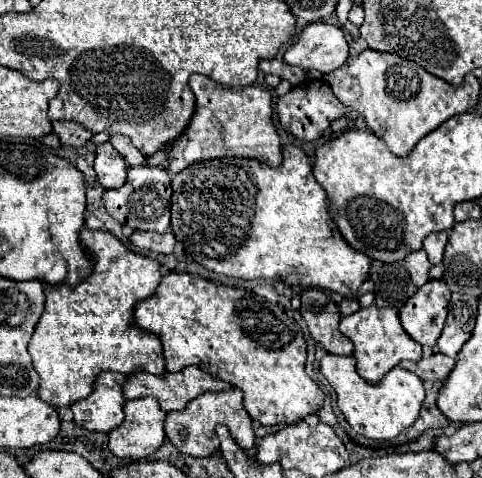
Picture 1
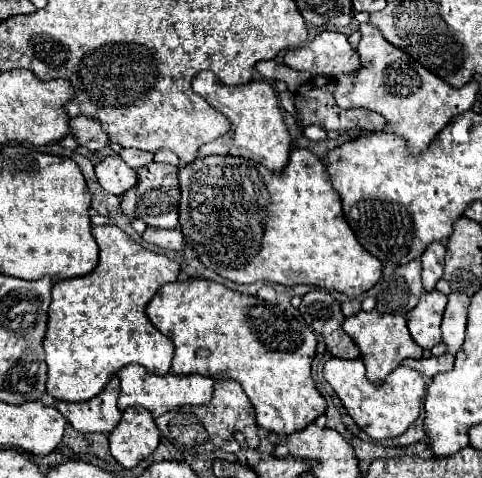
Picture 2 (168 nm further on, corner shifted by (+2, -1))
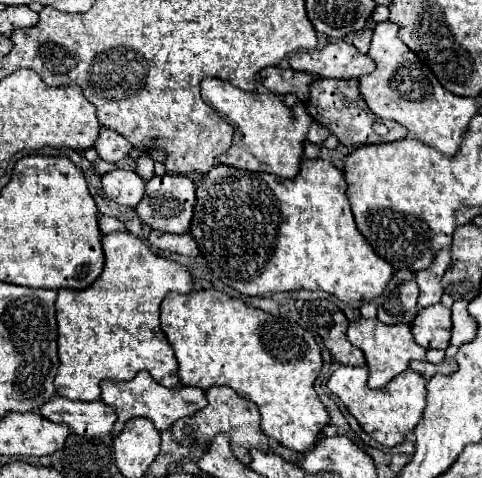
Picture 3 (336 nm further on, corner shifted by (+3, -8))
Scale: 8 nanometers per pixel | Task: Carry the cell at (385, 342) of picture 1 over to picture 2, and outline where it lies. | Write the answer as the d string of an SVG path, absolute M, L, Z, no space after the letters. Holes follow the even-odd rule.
M359 311L345 319L343 331L357 343L357 347L361 351L361 359L367 367L367 379L373 383L383 381L389 371L393 371L401 365L403 359L407 359L407 357L421 359L423 357L423 349L413 341L403 315L379 313L379 311Z

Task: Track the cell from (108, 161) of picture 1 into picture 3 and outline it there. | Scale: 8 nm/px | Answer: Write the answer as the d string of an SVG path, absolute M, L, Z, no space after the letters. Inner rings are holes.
M116 168L102 176L104 194L122 206L136 206L144 196L144 180L134 170Z

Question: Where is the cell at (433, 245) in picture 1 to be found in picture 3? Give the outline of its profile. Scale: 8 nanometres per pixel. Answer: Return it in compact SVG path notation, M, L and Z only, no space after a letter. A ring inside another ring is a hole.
M444 250L436 254L436 260L432 260L432 264L426 270L416 272L416 282L420 286L420 298L418 298L420 308L440 302L442 298L440 280L448 270L448 264L450 264L450 250Z

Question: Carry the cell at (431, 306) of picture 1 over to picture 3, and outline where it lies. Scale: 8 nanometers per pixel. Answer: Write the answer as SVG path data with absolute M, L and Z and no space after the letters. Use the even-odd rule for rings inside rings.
M442 304L422 308L412 322L414 340L426 350L430 348L446 350L446 346L450 344L450 328L452 328L450 310Z

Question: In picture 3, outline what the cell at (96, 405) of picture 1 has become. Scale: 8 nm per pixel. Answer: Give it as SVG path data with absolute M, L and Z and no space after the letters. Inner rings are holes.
M54 396L40 408L40 414L52 422L66 424L74 434L84 438L108 436L116 422L116 410L108 408L102 400L72 402L62 396Z

